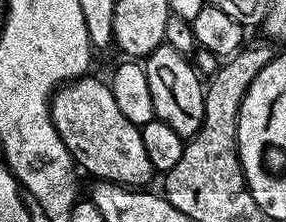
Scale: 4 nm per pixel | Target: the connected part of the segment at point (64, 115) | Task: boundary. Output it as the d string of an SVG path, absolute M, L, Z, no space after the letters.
M92 75L76 77L74 81L56 89L51 98L51 118L53 127L57 127L57 135L65 143L65 147L71 152L71 158L76 166L87 173L92 173L92 178L100 181L114 181L116 185L128 187L143 187L147 180L153 177L153 170L149 163L149 155L145 155L145 143L141 143L139 134L140 126L129 123L117 103L113 99L113 91L106 80L98 81Z

